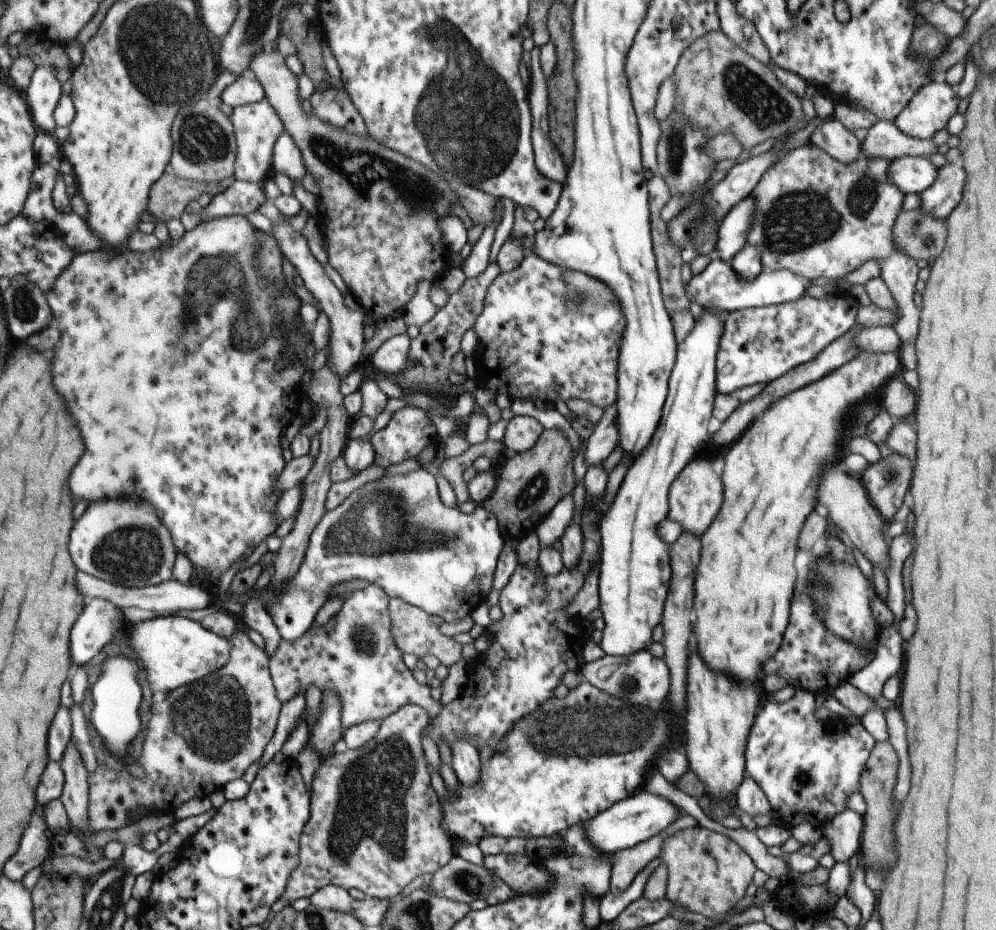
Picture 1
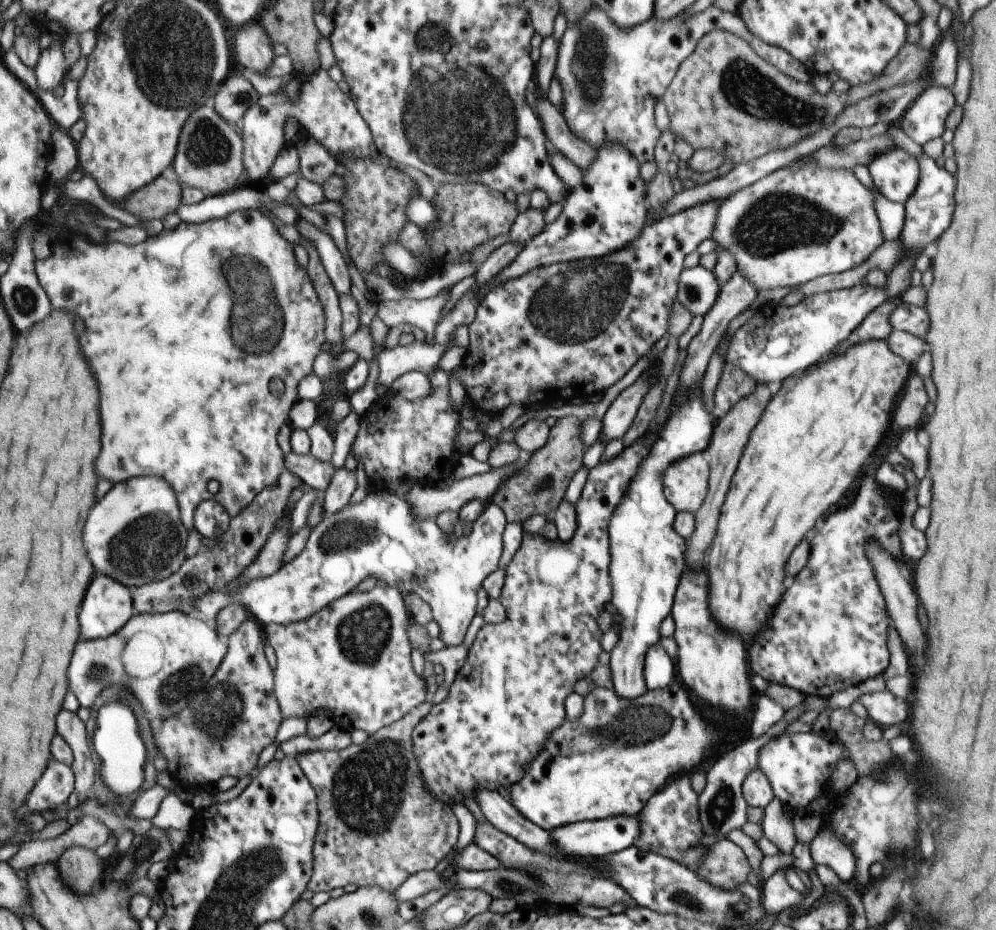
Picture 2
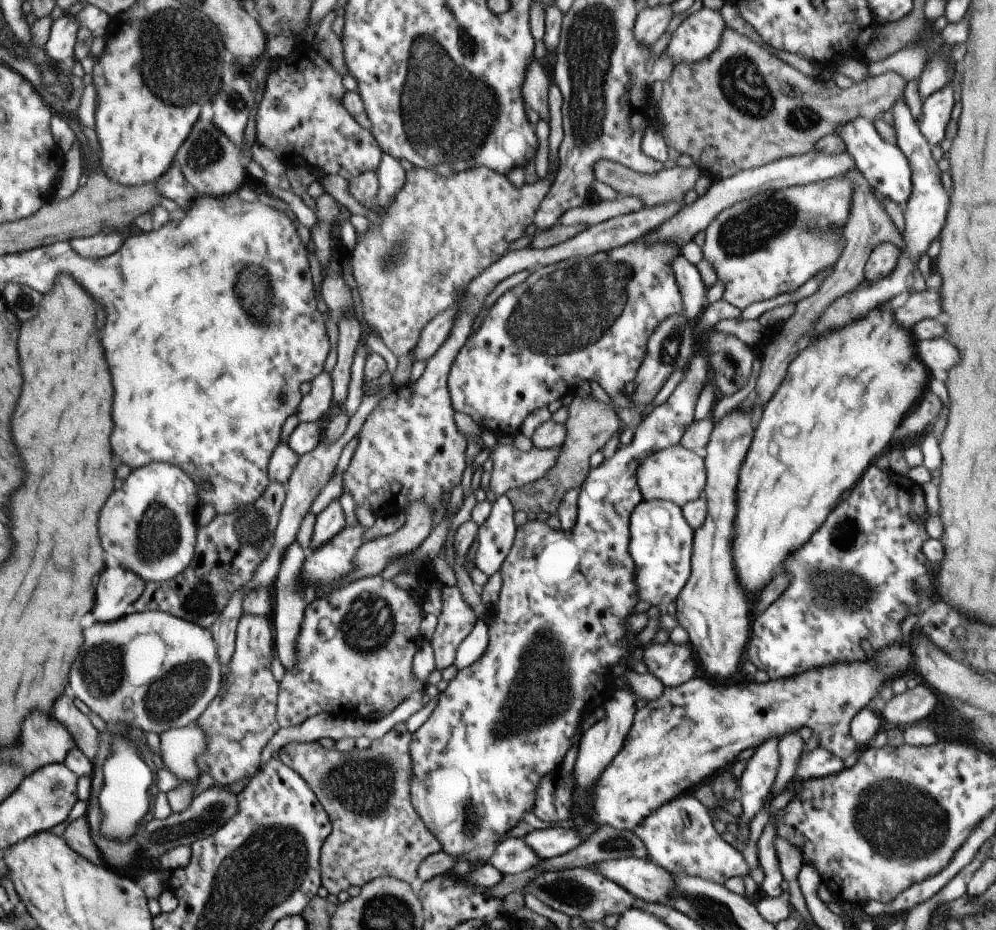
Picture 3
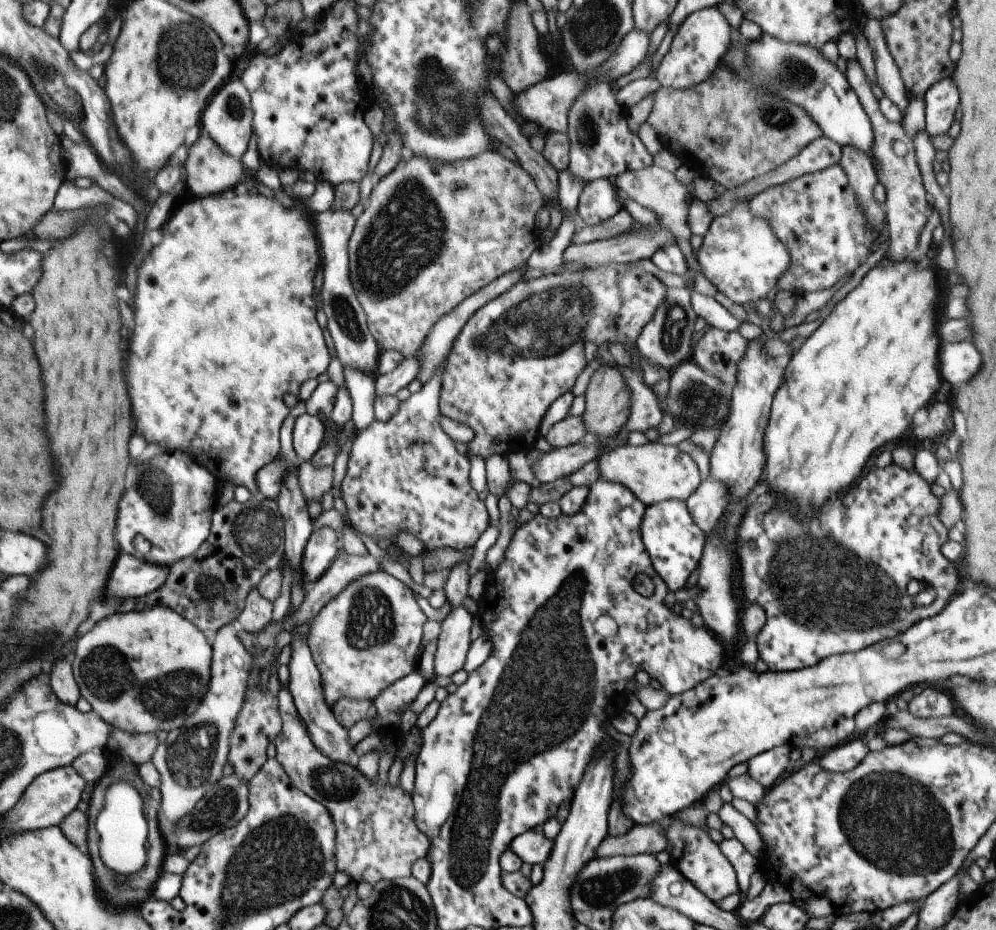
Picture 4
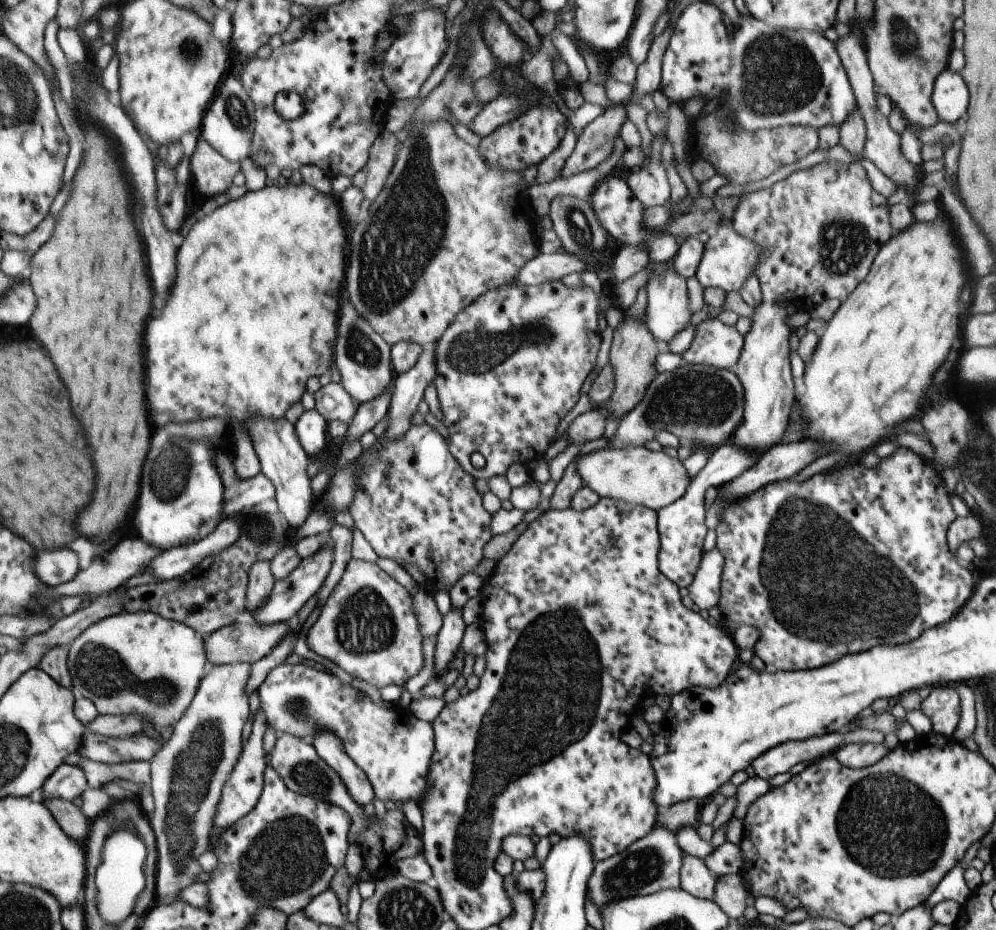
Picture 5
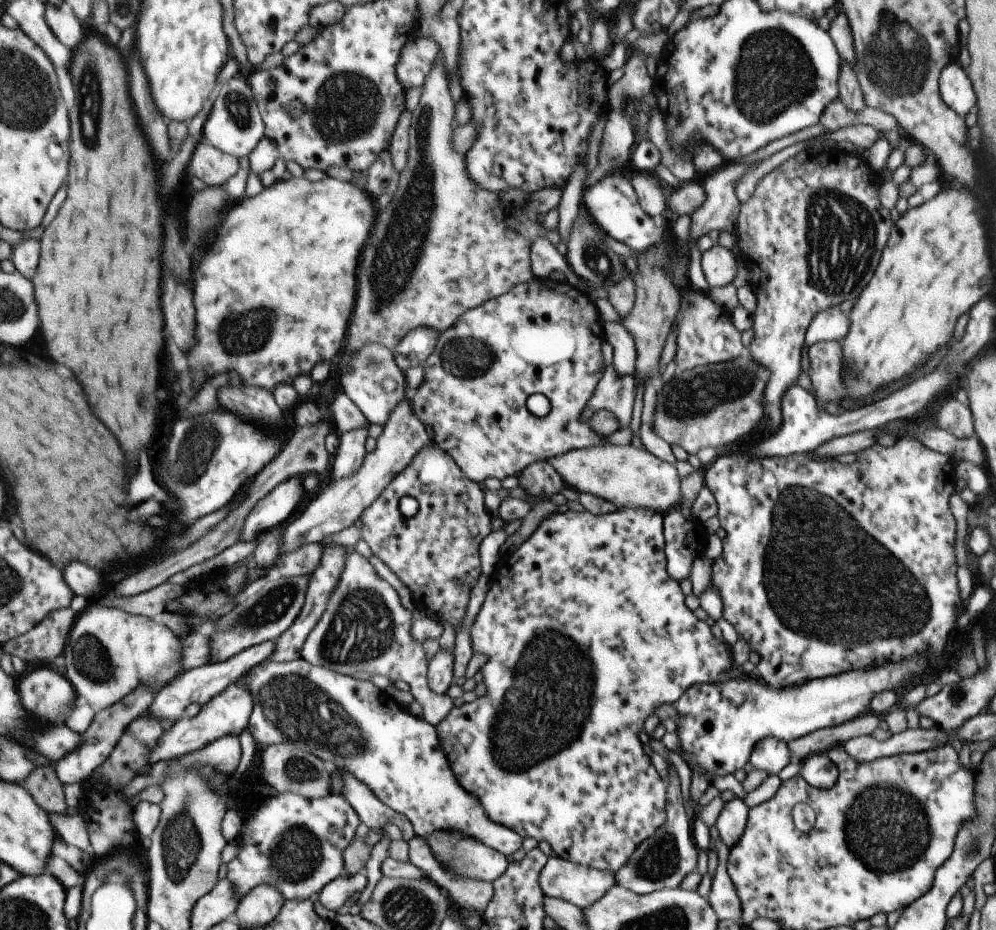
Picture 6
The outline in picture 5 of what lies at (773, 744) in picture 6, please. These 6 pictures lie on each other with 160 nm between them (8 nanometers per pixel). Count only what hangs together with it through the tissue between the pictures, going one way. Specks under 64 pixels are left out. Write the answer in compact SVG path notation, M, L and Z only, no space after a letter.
M855 729L850 732L835 732L835 734L819 736L813 740L803 740L803 742L785 742L762 752L750 762L750 765L755 775L767 781L775 774L788 772L789 768L798 762L810 764L813 760L832 753L845 743L877 743L879 745L883 742L883 736L881 732L869 729Z

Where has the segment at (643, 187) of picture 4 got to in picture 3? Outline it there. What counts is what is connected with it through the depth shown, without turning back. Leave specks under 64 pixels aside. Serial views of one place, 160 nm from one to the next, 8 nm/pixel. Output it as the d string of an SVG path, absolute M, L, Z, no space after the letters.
M597 160L597 163L593 166L593 178L600 181L603 184L611 187L620 196L637 196L641 198L643 207L645 206L657 206L657 204L663 204L663 202L677 202L682 200L687 190L694 188L694 183L699 175L704 174L703 168L697 166L695 162L687 168L674 166L673 168L663 168L655 174L639 174L632 172L629 168L621 166L621 164L610 162L609 160Z

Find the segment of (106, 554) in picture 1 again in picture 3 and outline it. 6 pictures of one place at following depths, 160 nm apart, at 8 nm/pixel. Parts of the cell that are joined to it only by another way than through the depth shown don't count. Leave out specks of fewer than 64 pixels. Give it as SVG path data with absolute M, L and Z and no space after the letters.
M147 464L133 470L125 484L111 492L99 514L99 540L105 554L111 554L123 568L137 574L144 584L159 583L173 579L191 561L195 546L195 518L199 510L197 504L197 485L185 476L181 468L173 464Z

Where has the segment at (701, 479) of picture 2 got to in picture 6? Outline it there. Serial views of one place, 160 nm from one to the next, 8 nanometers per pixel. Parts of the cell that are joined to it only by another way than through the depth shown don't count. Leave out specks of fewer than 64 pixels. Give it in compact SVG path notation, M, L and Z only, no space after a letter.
M605 444L573 449L547 461L561 475L565 485L578 493L602 498L618 508L629 506L662 513L679 506L681 484L675 467L657 459L646 449L638 450L630 444Z

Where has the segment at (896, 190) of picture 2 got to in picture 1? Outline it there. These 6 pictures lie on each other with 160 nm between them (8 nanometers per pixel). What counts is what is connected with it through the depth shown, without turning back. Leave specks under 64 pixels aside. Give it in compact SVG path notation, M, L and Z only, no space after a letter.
M901 156L888 164L888 182L899 192L919 195L936 177L937 169L928 157Z

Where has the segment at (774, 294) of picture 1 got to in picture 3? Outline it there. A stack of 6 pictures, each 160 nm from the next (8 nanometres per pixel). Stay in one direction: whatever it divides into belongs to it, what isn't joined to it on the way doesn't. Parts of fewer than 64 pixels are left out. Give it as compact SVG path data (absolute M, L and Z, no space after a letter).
M675 256L671 260L671 272L675 278L681 304L684 308L683 316L687 320L694 321L708 306L705 300L705 286L701 282L701 276L693 264L689 264L683 256Z

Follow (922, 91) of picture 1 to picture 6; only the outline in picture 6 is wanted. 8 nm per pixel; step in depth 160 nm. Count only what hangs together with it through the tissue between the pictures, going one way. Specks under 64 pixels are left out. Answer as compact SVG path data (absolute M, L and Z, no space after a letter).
M952 61L941 70L938 76L938 89L941 100L949 107L963 116L975 104L975 96L971 90L971 82L967 74L959 68L957 61Z

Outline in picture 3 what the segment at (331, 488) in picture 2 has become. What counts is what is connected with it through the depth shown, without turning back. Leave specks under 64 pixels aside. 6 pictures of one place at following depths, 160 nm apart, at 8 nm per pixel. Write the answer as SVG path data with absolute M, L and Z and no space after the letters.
M335 498L315 516L313 534L309 538L309 550L325 544L331 536L335 536L345 525L343 510L339 500Z

